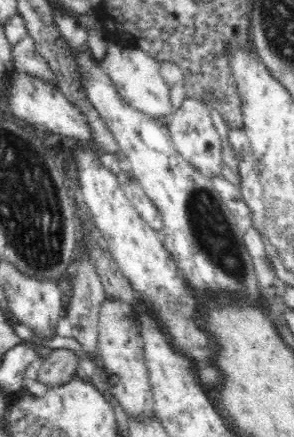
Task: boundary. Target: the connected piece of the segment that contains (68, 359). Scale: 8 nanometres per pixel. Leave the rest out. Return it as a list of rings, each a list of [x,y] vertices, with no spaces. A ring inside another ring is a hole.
[[[68,348],[51,349],[49,356],[39,360],[37,364],[38,380],[46,387],[59,387],[71,380],[76,375],[79,366],[79,357]]]

